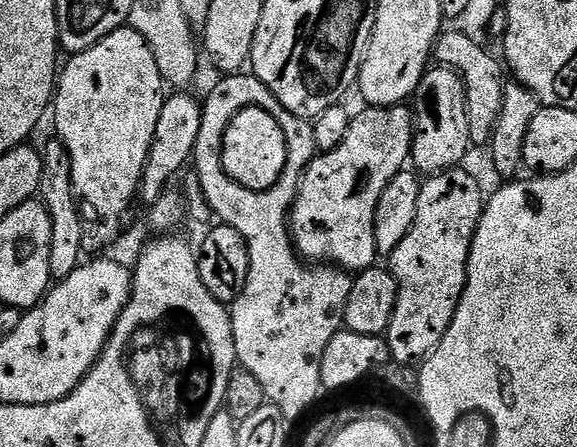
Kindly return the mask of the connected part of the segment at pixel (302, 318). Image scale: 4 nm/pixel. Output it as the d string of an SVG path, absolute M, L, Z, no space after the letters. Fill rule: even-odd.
M237 72L219 80L221 82L209 92L208 99L205 97L202 102L202 128L198 128L198 144L194 144L192 153L196 178L200 181L200 190L204 193L209 208L220 217L217 219L223 225L237 230L242 240L248 242L250 272L246 276L246 288L242 288L238 300L230 306L236 361L261 382L265 399L278 407L285 419L292 420L302 417L315 404L316 397L322 394L320 384L322 356L326 352L326 344L330 344L330 340L334 340L334 336L344 326L346 300L350 300L353 275L331 264L309 264L296 253L296 244L292 240L290 211L296 199L296 189L300 186L300 177L304 175L304 169L318 153L313 123L309 119L294 116L294 112L290 112L290 108L281 104L278 96L274 96L274 92L270 92L270 88L266 88L266 84L262 84L262 80L258 80L251 72ZM249 103L267 106L268 110L276 114L275 118L281 120L282 130L286 134L288 144L286 168L282 172L280 182L269 190L241 188L230 180L230 176L220 171L220 136L224 132L225 123L228 123L233 111L241 104Z

